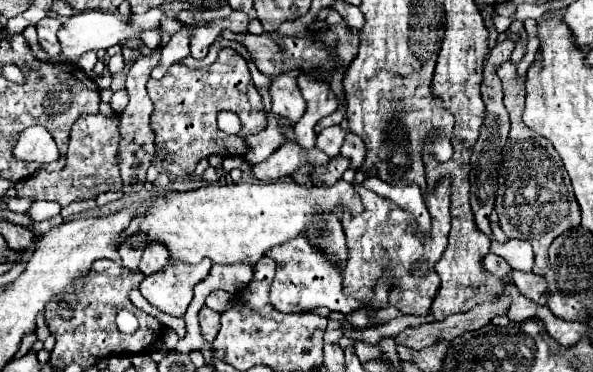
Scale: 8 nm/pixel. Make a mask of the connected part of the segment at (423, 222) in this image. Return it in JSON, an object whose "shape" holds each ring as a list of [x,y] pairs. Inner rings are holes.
{"shape":[[[368,177],[362,185],[366,189],[370,189],[370,191],[378,193],[384,199],[390,199],[400,209],[408,211],[414,217],[414,221],[416,221],[416,233],[420,237],[430,235],[430,215],[428,215],[426,203],[424,203],[422,189],[418,185],[396,187],[396,185],[390,185],[390,183],[386,183],[386,181],[378,179],[378,177]]]}

